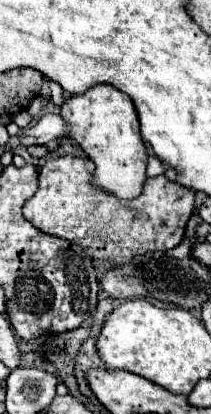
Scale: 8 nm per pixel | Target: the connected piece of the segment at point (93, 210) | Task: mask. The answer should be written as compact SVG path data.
M71 154L49 158L39 172L39 190L23 206L25 220L45 234L77 242L91 260L101 260L105 268L127 264L135 254L171 250L183 240L187 220L195 210L193 190L155 176L147 178L141 196L119 200L91 186L93 170L89 158Z

